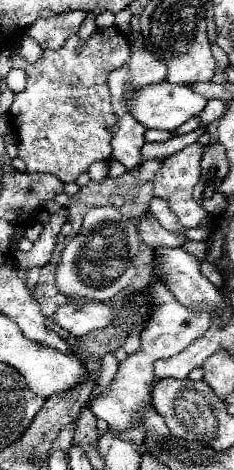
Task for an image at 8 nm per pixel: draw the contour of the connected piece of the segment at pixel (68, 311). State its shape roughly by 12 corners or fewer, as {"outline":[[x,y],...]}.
{"outline":[[104,303],[64,305],[54,323],[72,337],[114,323]]}

